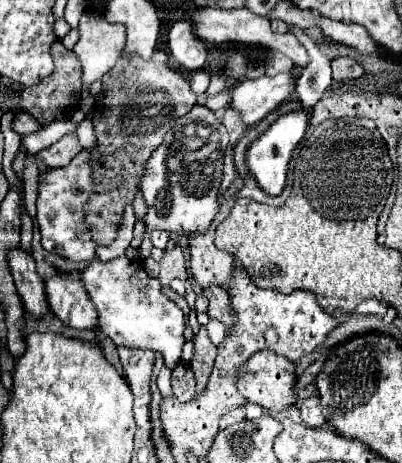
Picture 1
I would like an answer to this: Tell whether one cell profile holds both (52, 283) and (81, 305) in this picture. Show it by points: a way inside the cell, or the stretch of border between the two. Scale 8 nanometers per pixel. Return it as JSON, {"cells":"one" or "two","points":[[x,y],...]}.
{"cells":"one","points":[[69,284]]}

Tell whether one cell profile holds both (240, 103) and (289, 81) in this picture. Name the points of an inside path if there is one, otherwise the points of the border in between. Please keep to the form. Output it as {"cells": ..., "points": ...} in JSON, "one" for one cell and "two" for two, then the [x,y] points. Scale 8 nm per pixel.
{"cells":"one","points":[[271,84]]}

